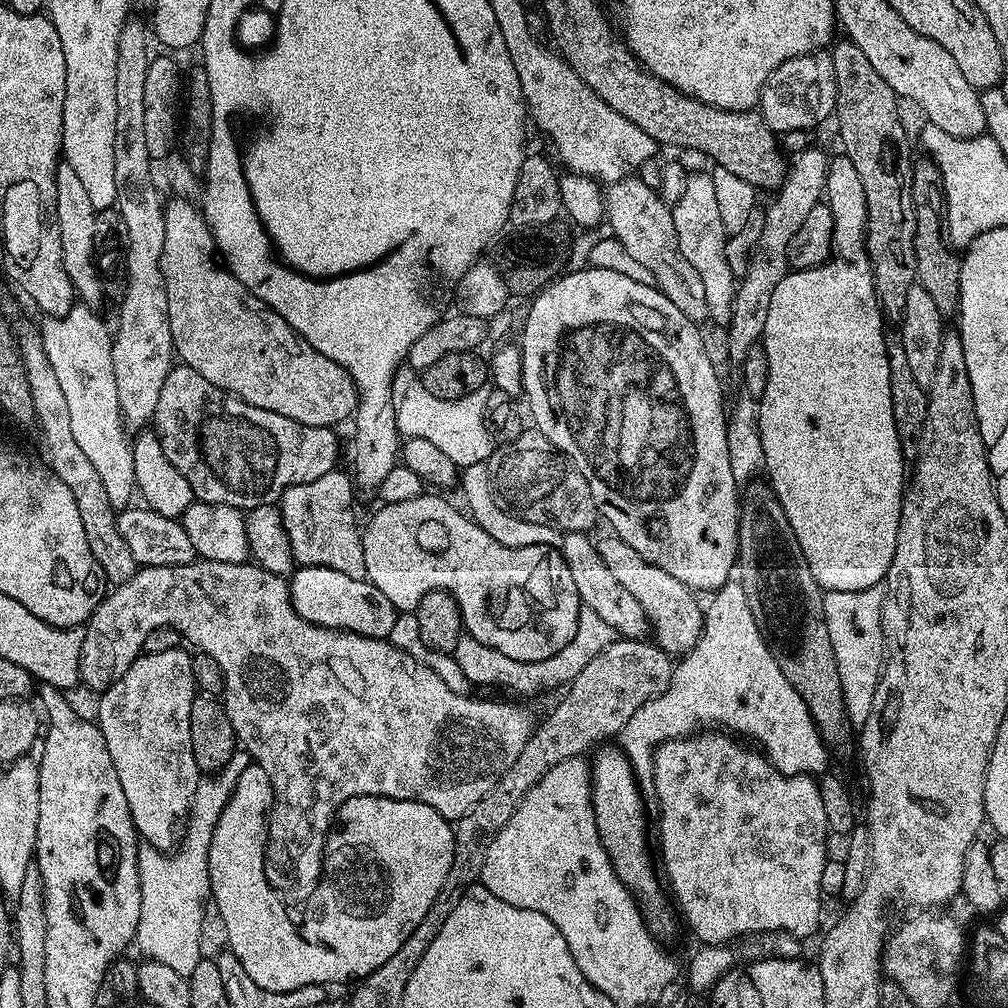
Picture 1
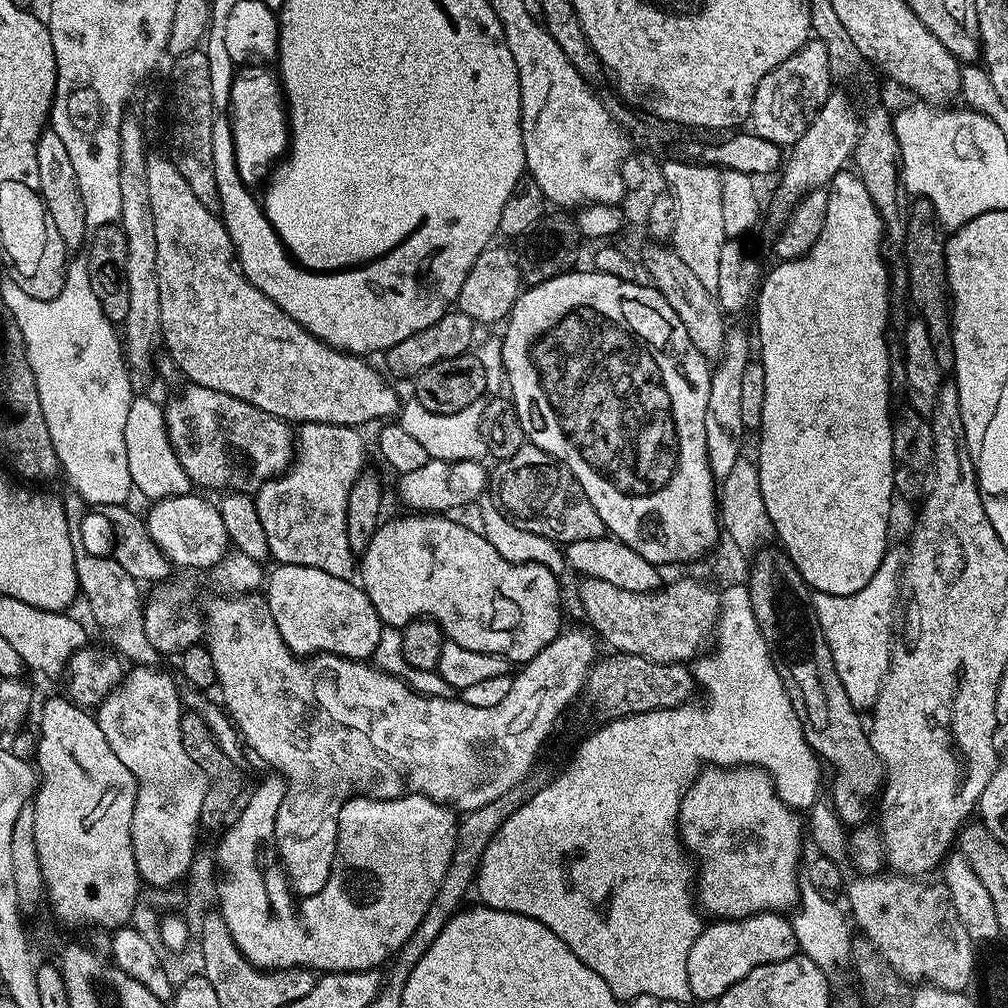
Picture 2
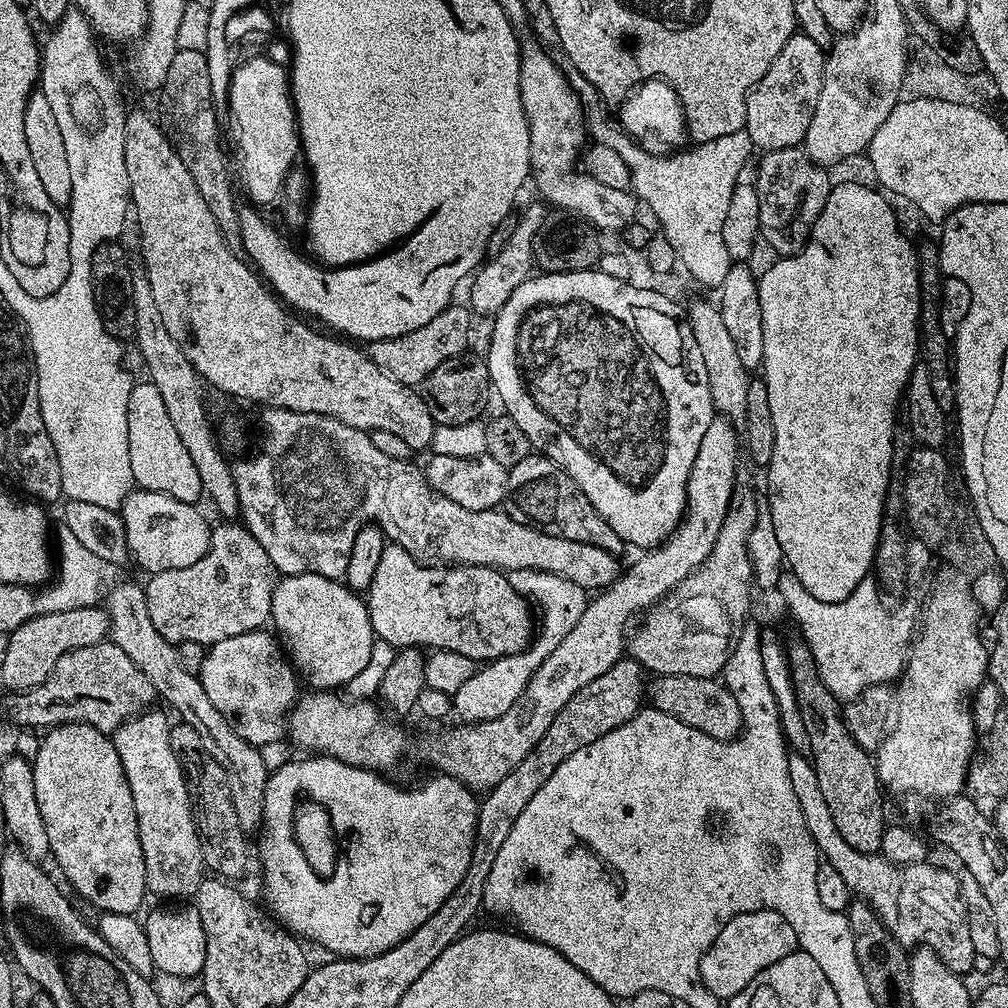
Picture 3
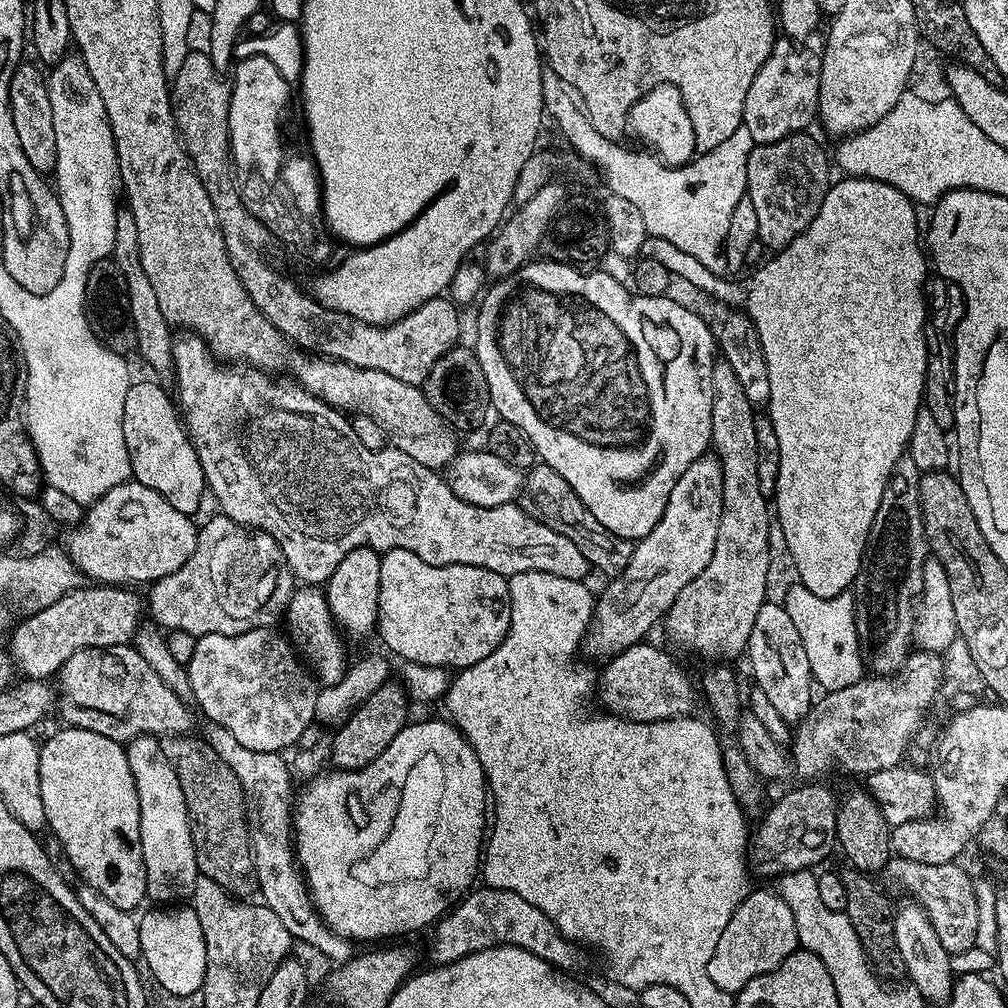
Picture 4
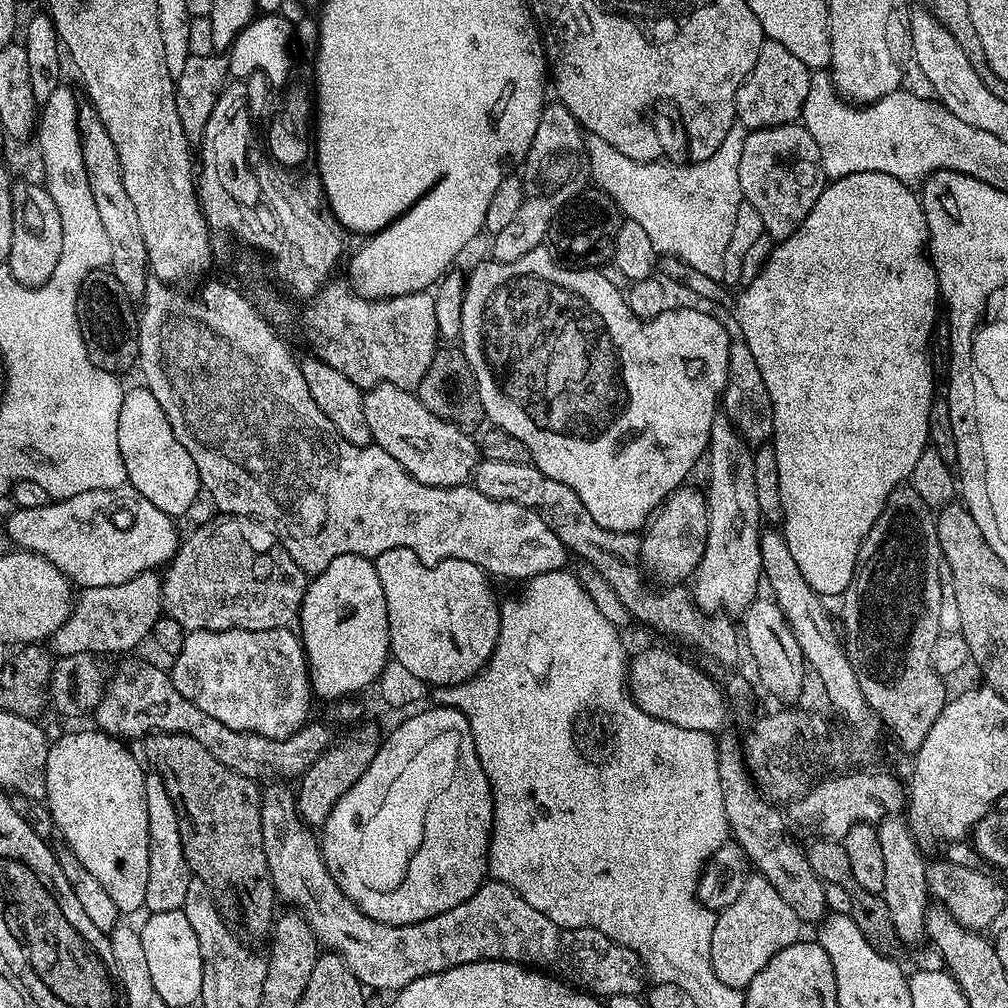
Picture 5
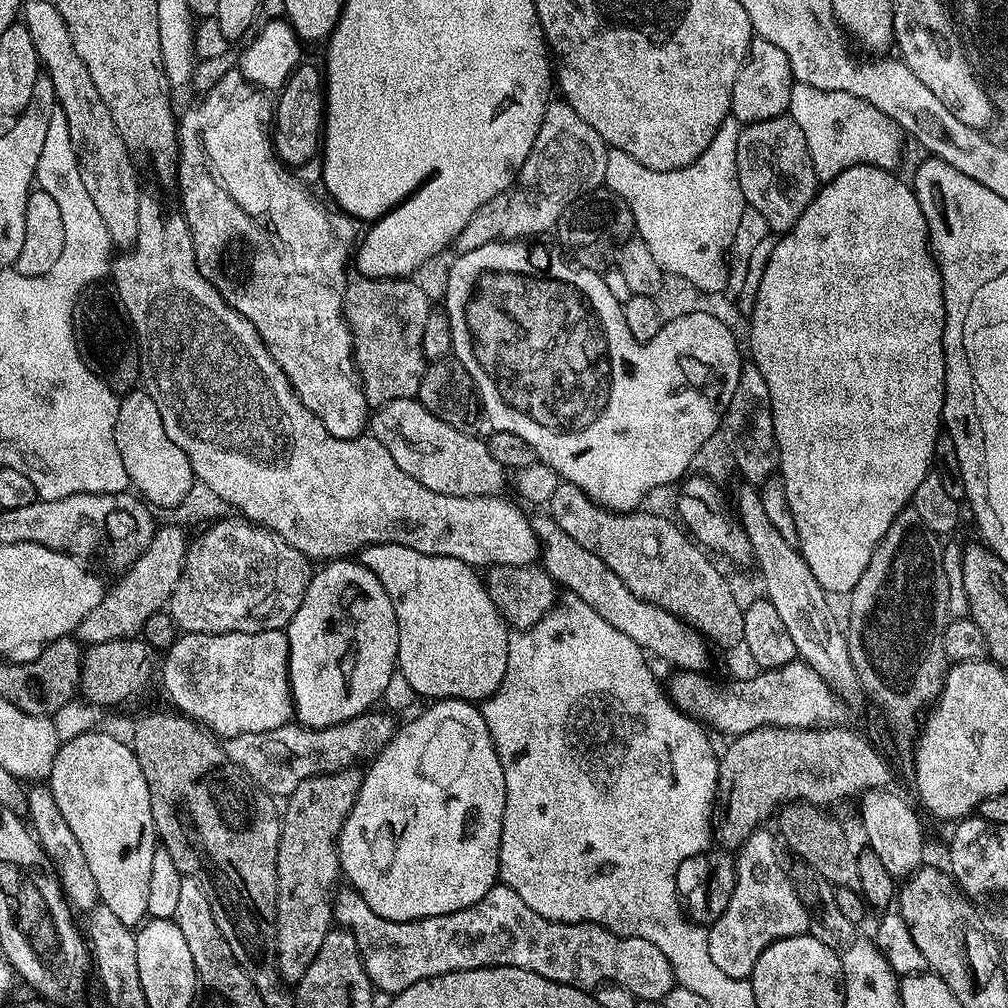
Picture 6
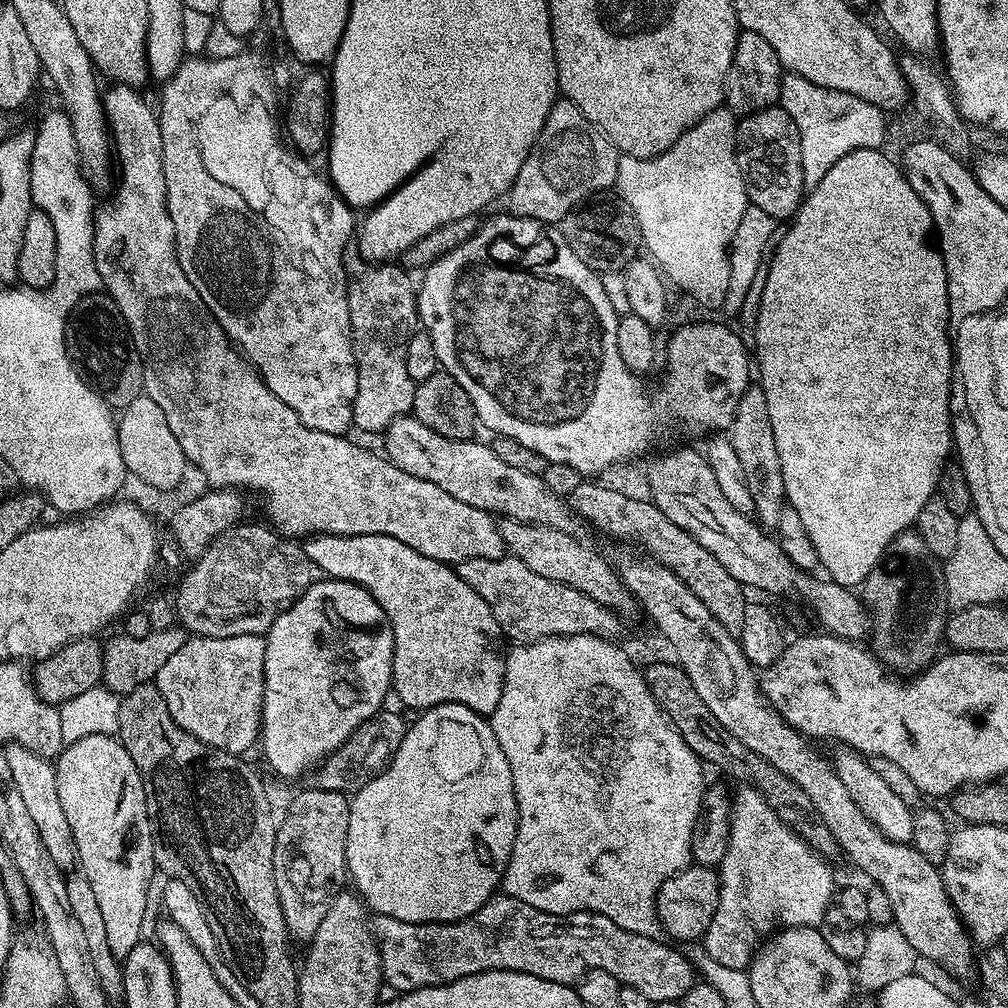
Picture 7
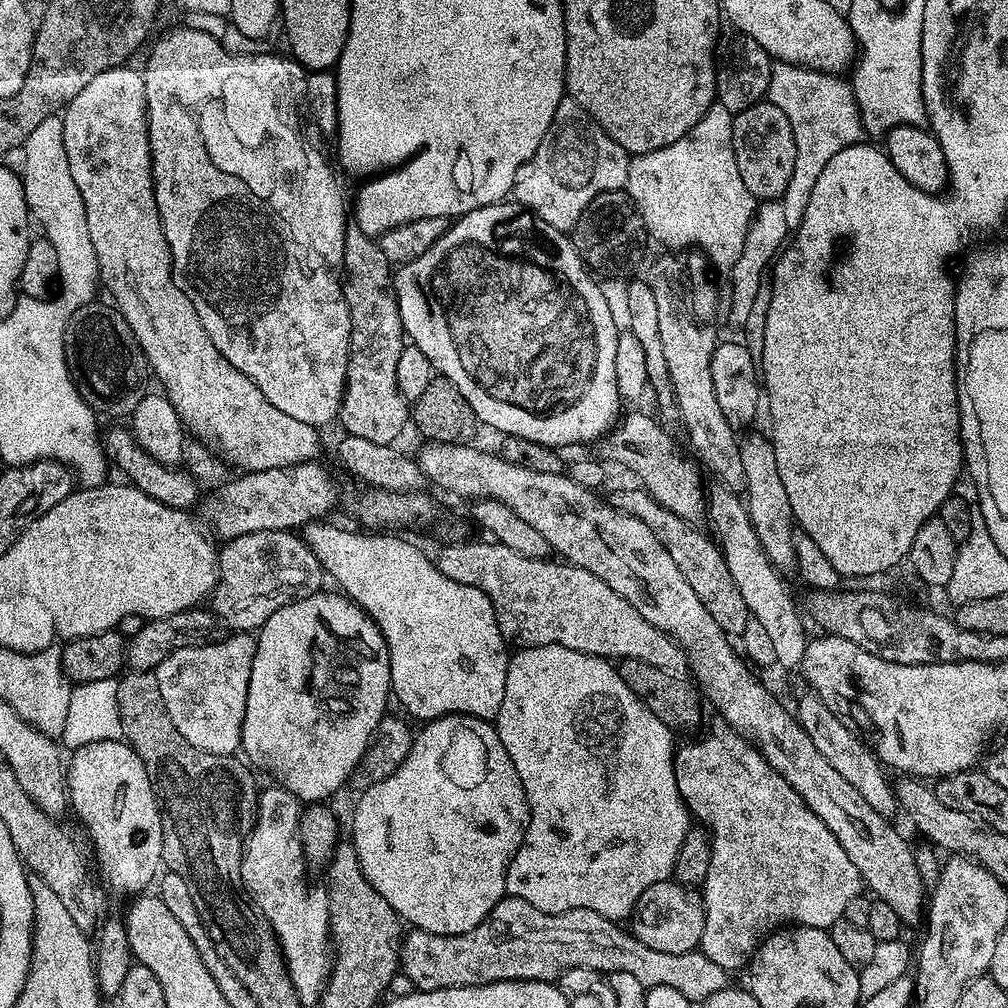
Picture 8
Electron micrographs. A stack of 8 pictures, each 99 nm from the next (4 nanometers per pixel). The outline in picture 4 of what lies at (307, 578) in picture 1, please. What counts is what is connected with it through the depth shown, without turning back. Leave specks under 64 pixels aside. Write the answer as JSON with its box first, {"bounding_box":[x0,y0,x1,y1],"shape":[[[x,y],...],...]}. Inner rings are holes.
{"bounding_box":[287,586,350,686],"shape":[[[316,586],[297,587],[288,603],[287,620],[287,635],[305,665],[314,673],[315,679],[324,686],[338,683],[348,671],[350,659],[348,660],[343,646],[340,645],[341,637],[338,635],[338,625],[332,619],[327,595]]]}

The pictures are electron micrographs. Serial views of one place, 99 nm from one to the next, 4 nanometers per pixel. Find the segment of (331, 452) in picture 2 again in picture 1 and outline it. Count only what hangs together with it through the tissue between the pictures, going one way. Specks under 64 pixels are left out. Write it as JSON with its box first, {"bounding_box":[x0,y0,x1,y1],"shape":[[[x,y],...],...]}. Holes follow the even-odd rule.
{"bounding_box":[278,470,354,568],"shape":[[[333,470],[322,474],[322,478],[309,484],[290,486],[278,501],[282,522],[286,526],[286,538],[290,538],[290,550],[297,565],[306,568],[310,566],[337,567],[336,515],[351,506],[352,492],[354,493],[354,484],[349,473],[340,471]]]}

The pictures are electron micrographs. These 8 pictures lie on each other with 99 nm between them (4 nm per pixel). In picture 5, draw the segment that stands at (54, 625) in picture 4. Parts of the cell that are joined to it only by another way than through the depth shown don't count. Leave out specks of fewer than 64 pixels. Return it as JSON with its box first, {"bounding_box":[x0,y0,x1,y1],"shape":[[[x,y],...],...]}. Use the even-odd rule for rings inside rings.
{"bounding_box":[50,570,164,658],"shape":[[[156,570],[138,574],[118,586],[85,588],[75,597],[66,622],[50,637],[51,651],[60,658],[83,652],[128,652],[151,637],[152,627],[163,607],[164,586],[161,573]]]}

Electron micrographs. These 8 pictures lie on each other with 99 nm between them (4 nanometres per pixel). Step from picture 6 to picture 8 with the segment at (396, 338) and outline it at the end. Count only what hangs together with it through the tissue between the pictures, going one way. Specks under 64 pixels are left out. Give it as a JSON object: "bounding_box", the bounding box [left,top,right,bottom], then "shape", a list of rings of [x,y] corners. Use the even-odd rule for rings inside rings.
{"bounding_box":[338,226,410,444],"shape":[[[355,226],[344,233],[344,266],[342,269],[344,297],[350,310],[350,350],[348,351],[348,381],[340,403],[338,424],[347,435],[366,438],[366,442],[379,444],[397,443],[396,439],[410,424],[410,404],[398,390],[398,358],[406,343],[402,318],[396,301],[394,268],[389,264],[379,243],[373,237],[362,234]]]}

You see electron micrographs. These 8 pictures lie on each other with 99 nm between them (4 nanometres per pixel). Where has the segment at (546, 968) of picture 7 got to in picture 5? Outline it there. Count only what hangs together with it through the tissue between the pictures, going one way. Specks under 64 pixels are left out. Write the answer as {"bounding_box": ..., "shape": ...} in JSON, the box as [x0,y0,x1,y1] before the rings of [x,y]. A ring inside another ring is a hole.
{"bounding_box":[260,783,646,998],"shape":[[[269,783],[260,794],[262,842],[274,890],[277,897],[299,912],[310,930],[314,930],[317,945],[342,957],[346,966],[350,966],[350,974],[354,974],[354,978],[358,978],[365,989],[389,988],[389,993],[395,994],[426,974],[438,974],[442,970],[479,960],[508,960],[512,964],[543,970],[597,998],[617,996],[623,992],[640,996],[645,991],[646,976],[637,952],[623,948],[618,942],[593,928],[564,928],[558,922],[546,918],[546,914],[534,910],[534,906],[530,906],[530,902],[526,902],[526,898],[522,898],[510,886],[494,879],[485,882],[469,900],[462,902],[462,906],[454,906],[454,910],[446,910],[446,914],[438,914],[422,922],[387,924],[362,914],[362,910],[358,910],[358,906],[350,902],[350,898],[346,898],[338,882],[334,882],[334,878],[328,873],[321,845],[312,841],[308,834],[309,825],[300,819],[300,812],[296,808],[296,792],[283,788],[280,784],[283,783]]]}

